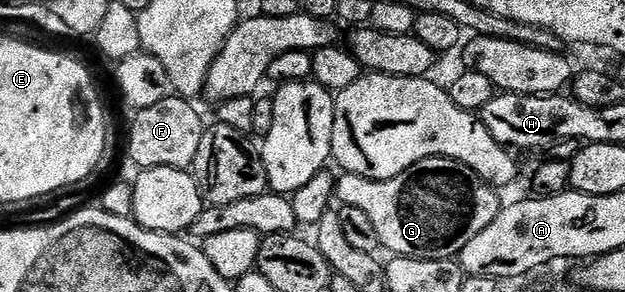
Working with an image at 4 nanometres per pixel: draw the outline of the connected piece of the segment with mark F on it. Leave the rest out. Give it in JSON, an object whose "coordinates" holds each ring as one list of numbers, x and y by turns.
{"coordinates":[[168,95,159,103,145,107,134,114,135,122,131,125,131,134,127,137,127,153,139,169,153,167,173,167,190,170,201,148,201,139,205,122,194,109,190,100,178,95]]}

